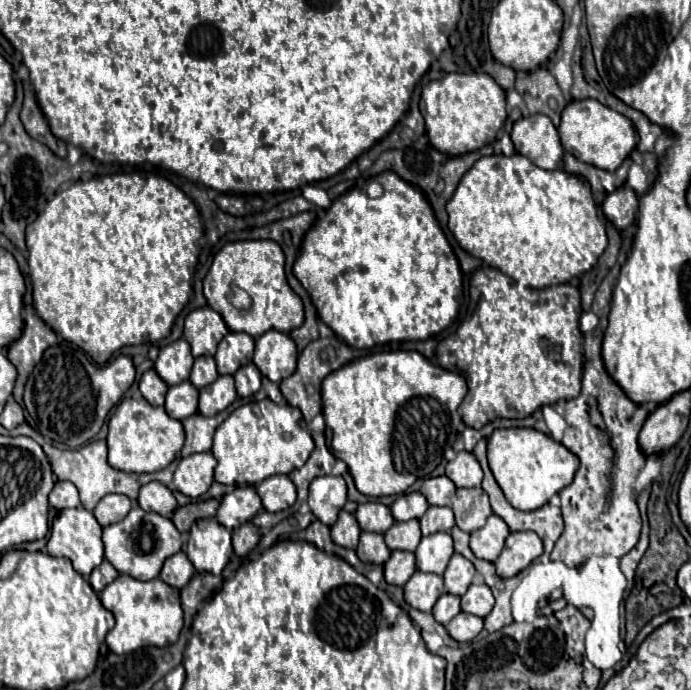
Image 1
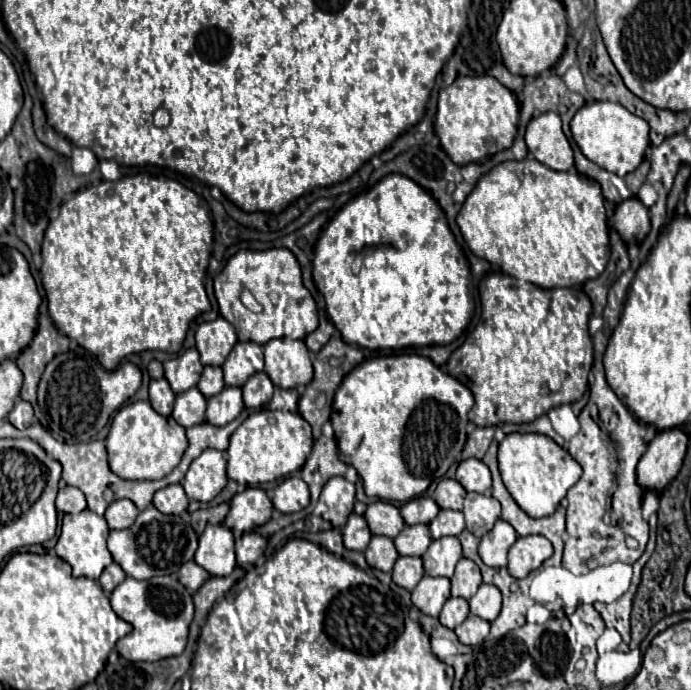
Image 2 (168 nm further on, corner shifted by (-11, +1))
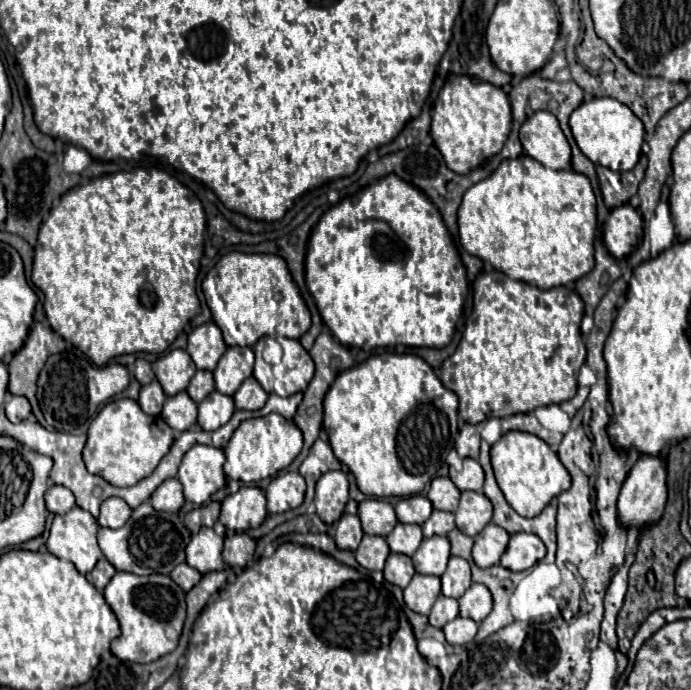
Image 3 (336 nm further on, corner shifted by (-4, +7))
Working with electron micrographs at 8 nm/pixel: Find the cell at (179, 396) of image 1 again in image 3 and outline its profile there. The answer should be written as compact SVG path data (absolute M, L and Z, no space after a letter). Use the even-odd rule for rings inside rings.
M180 391L166 399L162 409L162 419L174 429L174 431L186 431L196 423L196 409L198 405L188 397L186 391Z

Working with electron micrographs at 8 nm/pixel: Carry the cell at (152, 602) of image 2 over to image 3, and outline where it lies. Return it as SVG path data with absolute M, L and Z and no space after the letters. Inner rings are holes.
M116 573L104 589L104 599L122 627L122 635L112 641L112 653L120 661L150 663L176 649L186 619L186 601L184 591L168 575L152 573L140 577L134 573Z

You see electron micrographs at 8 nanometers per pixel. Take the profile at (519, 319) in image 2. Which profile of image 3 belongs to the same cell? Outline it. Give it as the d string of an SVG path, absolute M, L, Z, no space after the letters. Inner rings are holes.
M482 271L474 285L474 311L466 323L460 345L454 355L442 363L440 379L460 399L460 417L472 425L492 417L508 417L530 413L550 403L562 403L576 395L578 373L586 361L586 345L580 331L584 303L576 291L566 287L538 289L534 285L514 281L500 271Z

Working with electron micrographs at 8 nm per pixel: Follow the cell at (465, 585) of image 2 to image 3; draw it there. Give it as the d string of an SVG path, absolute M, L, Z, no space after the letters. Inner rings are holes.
M450 557L448 569L442 575L442 593L446 597L462 597L464 591L472 585L470 579L470 565L462 557Z

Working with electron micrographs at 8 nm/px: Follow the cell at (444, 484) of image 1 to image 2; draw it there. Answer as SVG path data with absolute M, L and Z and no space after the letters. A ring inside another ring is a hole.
M443 479L437 483L433 499L439 503L441 509L463 509L463 499L467 491L455 479Z

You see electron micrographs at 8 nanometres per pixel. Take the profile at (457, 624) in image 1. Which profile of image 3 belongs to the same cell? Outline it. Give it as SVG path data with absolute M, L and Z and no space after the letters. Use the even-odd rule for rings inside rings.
M456 617L450 623L444 625L444 635L450 645L466 645L470 643L478 633L478 623L468 617Z

